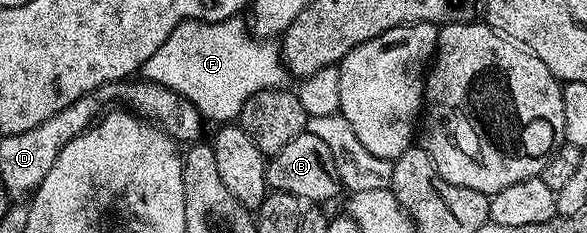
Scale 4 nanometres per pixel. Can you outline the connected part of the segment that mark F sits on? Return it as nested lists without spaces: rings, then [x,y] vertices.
[[[242,17],[226,18],[220,22],[185,21],[173,32],[169,32],[169,40],[145,60],[141,71],[148,82],[156,82],[193,103],[208,123],[231,124],[238,119],[241,108],[245,108],[245,100],[262,90],[277,90],[288,81],[289,75],[283,64],[280,47],[274,41],[256,37]]]

